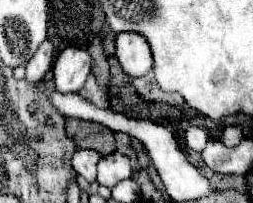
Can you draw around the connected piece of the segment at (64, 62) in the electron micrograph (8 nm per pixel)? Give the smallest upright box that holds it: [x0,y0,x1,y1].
[54,46,90,94]

